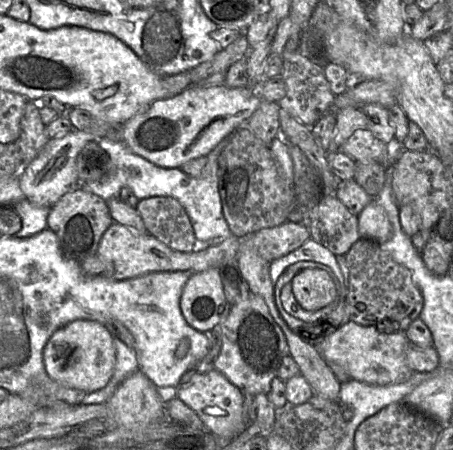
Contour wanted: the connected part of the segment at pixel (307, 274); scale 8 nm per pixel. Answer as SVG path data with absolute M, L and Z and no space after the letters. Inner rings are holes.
M320 268L301 271L293 278L292 288L298 303L309 311L328 306L337 295L334 279Z

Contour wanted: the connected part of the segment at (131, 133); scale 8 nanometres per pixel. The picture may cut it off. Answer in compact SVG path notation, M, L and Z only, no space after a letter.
M225 84L211 87L191 85L182 93L154 101L141 114L123 124L123 143L134 153L164 168L180 168L184 163L207 156L225 137L244 126L263 100L247 87L230 88Z

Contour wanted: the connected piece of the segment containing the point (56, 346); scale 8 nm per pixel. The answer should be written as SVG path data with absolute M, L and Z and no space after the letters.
M80 319L57 329L43 351L46 372L62 386L90 394L104 388L110 381L116 363L116 348L110 331L95 320Z

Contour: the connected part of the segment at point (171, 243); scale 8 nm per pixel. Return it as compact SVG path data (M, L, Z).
M154 196L139 201L137 210L148 233L170 248L192 252L198 240L183 205L173 197Z

